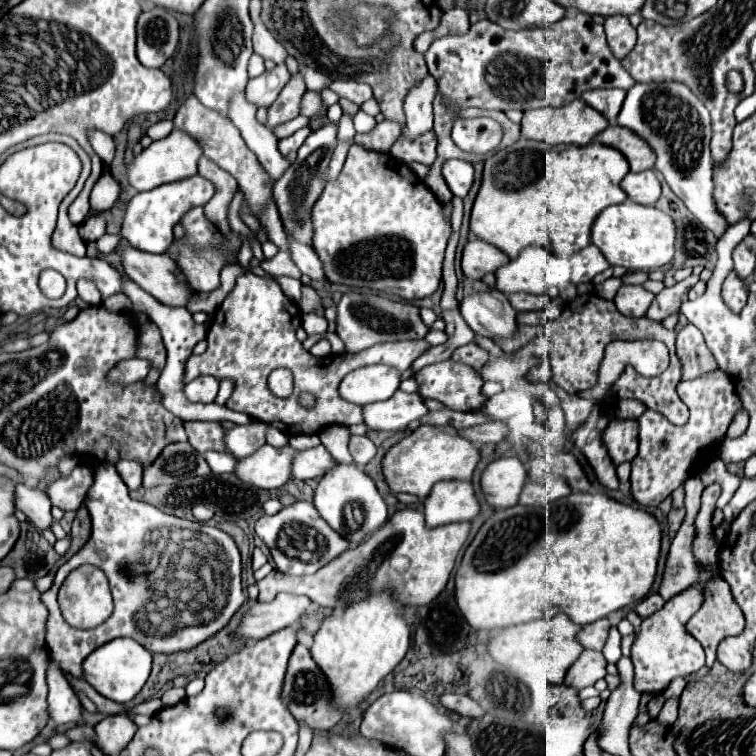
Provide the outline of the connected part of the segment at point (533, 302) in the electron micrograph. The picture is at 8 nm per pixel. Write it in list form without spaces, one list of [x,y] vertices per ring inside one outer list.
[[[514,292],[514,294],[508,294],[508,300],[514,306],[514,310],[528,312],[528,310],[542,310],[550,298],[548,295],[536,296],[536,294],[526,294],[526,292]]]

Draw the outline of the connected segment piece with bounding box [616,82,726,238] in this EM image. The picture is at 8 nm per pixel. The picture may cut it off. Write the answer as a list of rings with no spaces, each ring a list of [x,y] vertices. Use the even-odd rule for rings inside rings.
[[[680,82],[634,84],[626,92],[626,100],[616,122],[650,142],[658,156],[654,168],[662,172],[672,192],[686,204],[686,208],[720,238],[726,230],[726,222],[720,218],[712,198],[712,156],[708,146],[708,138],[712,136],[710,118],[704,104],[700,104],[700,100],[690,94],[688,86]],[[680,140],[684,146],[674,144]]]

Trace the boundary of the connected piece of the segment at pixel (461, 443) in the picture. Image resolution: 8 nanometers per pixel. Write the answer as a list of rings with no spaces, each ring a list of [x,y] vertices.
[[[422,424],[386,452],[382,468],[392,492],[408,492],[418,498],[426,498],[432,486],[440,480],[470,480],[478,460],[480,448],[462,438],[452,426]]]

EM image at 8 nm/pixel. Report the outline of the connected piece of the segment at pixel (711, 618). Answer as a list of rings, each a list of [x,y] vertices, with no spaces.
[[[716,578],[706,584],[706,600],[700,612],[696,612],[686,630],[706,650],[706,666],[712,668],[716,660],[716,646],[726,636],[736,636],[744,628],[744,614],[736,604],[726,580]]]

